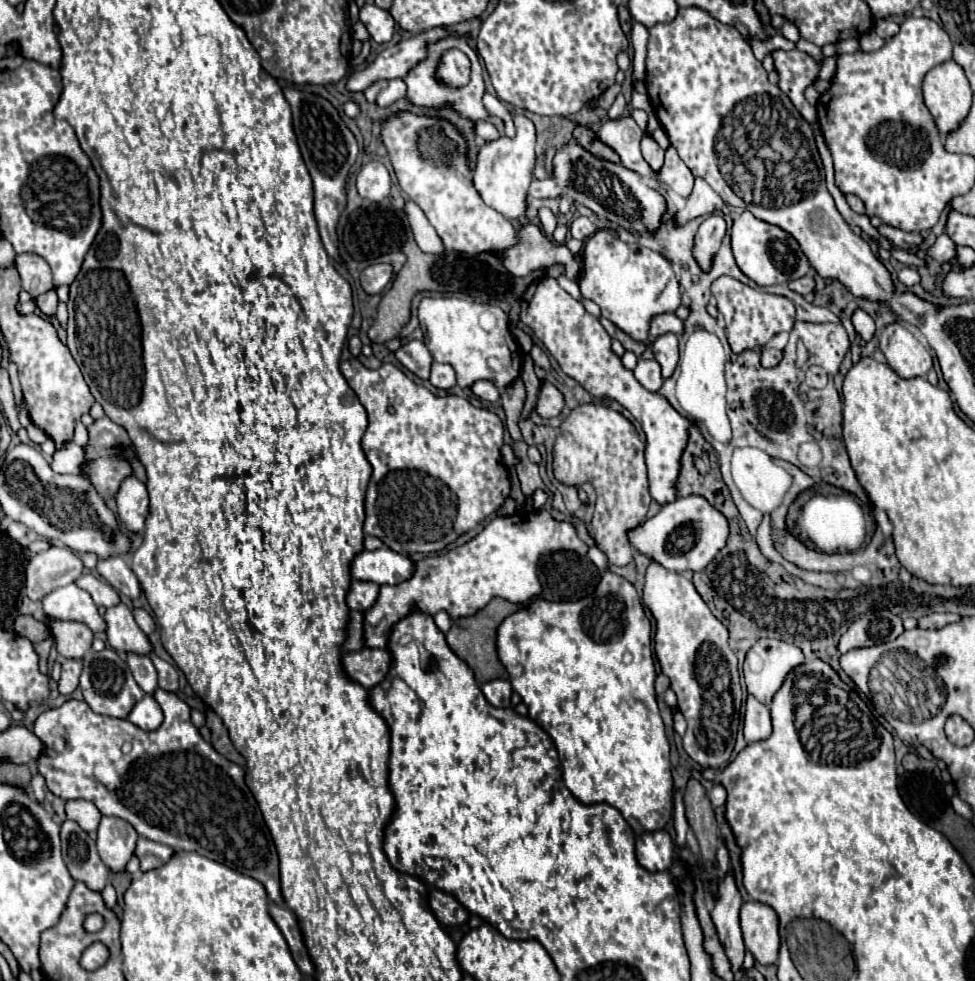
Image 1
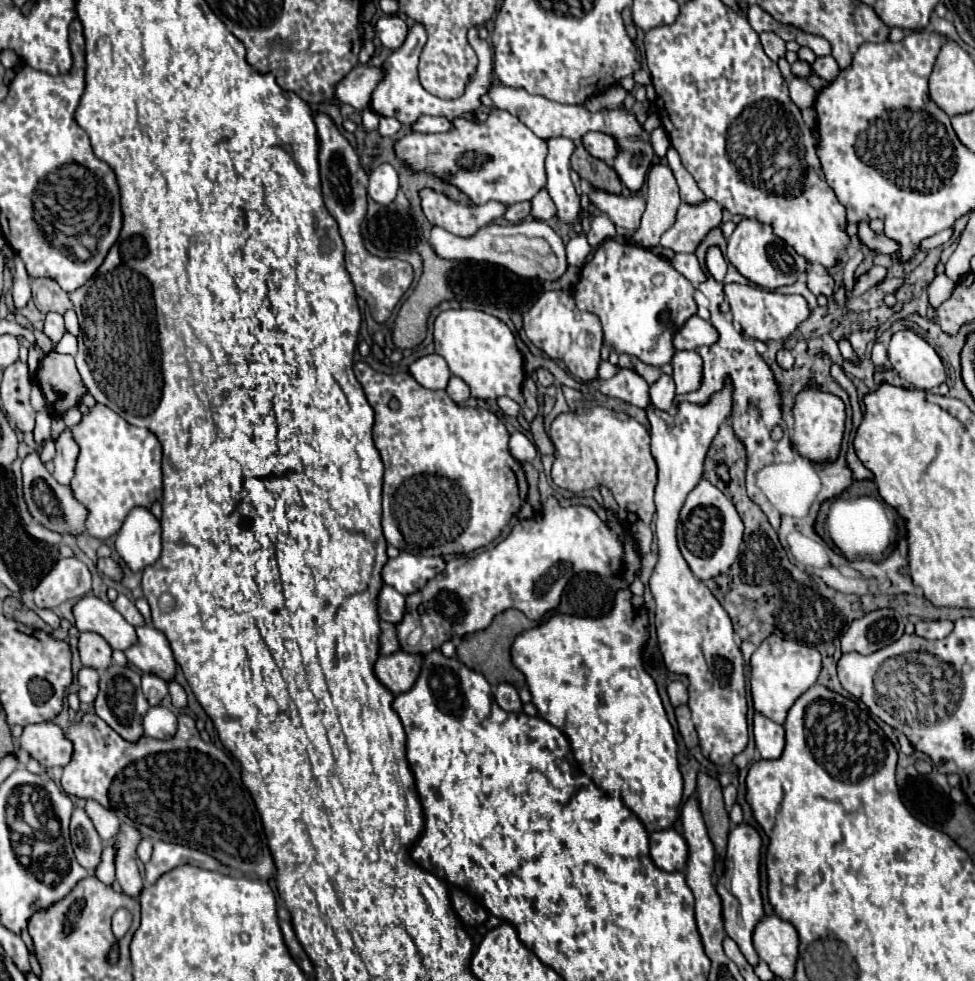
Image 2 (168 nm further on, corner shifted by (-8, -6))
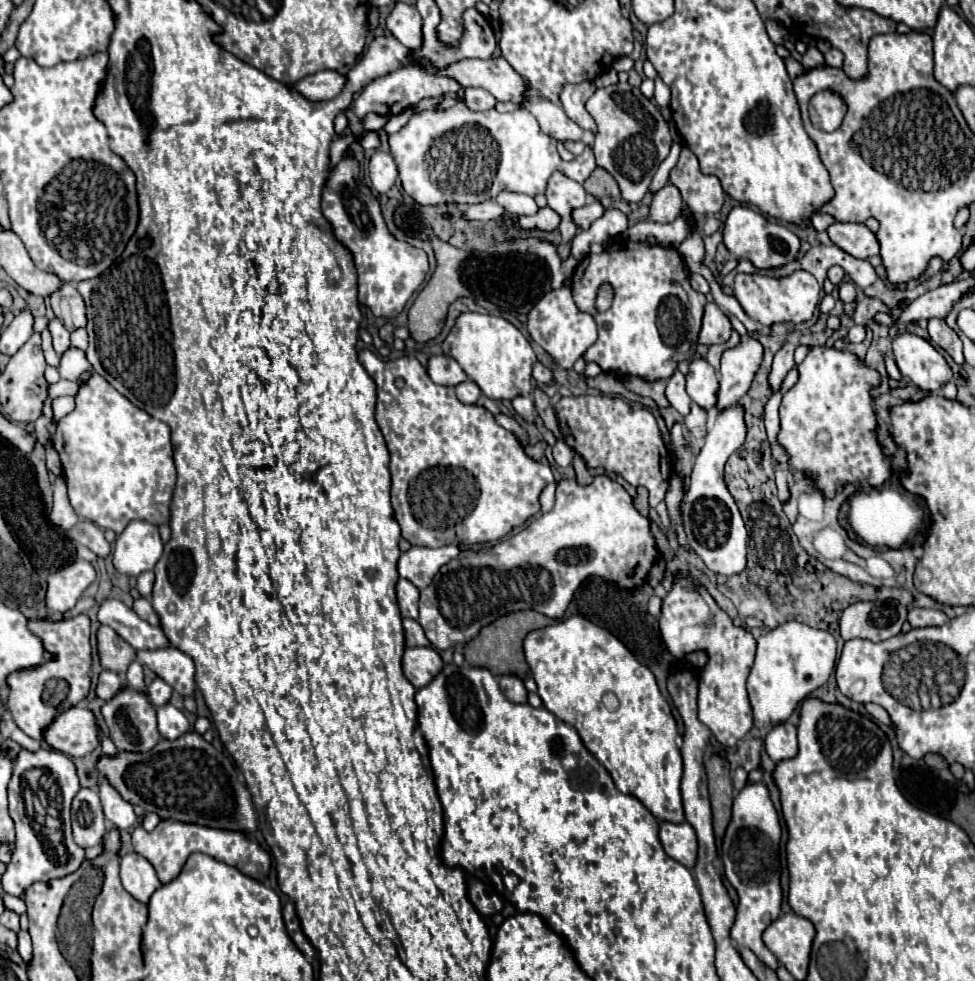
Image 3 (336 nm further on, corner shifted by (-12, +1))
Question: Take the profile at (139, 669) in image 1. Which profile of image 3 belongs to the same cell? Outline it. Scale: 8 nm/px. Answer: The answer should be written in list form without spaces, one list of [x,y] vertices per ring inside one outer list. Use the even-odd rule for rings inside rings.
[[[156,678],[150,686],[148,686],[148,692],[150,692],[150,700],[154,706],[164,706],[168,704],[170,696],[172,696],[172,688],[162,680],[162,678]]]

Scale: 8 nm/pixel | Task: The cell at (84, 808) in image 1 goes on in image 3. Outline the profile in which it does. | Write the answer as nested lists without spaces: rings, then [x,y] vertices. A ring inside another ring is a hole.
[[[102,782],[100,800],[102,800],[106,820],[118,826],[118,830],[128,830],[138,822],[138,816],[134,814],[132,804],[126,802],[110,782]]]

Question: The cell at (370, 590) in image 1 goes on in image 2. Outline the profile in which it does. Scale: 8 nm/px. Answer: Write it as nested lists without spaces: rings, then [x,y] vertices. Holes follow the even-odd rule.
[[[382,585],[380,593],[378,593],[378,615],[384,621],[390,623],[398,623],[402,621],[404,615],[404,595],[400,595],[394,587],[390,585]]]

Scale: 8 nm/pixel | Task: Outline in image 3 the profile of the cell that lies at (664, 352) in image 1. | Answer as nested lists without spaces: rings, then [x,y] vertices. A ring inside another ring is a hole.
[[[694,358],[690,362],[690,374],[686,376],[686,390],[692,402],[710,412],[718,402],[718,378],[714,368],[704,358]]]

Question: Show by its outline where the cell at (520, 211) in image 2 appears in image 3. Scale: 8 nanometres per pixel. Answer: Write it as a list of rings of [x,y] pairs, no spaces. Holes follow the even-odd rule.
[[[494,200],[482,202],[482,204],[474,204],[474,206],[468,206],[464,210],[464,218],[466,220],[494,220],[494,218],[498,218],[502,214],[504,214],[504,208],[498,206]]]

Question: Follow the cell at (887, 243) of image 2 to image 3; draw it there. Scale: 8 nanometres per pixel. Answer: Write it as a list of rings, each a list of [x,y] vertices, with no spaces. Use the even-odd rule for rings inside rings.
[[[834,222],[828,226],[828,236],[838,248],[852,254],[854,258],[864,260],[868,256],[878,254],[878,250],[880,250],[878,240],[874,238],[874,234],[864,224]]]

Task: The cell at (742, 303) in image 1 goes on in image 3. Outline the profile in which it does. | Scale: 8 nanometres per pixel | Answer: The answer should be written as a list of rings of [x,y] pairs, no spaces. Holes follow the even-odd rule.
[[[796,270],[790,276],[782,276],[782,278],[770,278],[762,274],[738,274],[734,282],[734,296],[738,298],[744,312],[752,320],[764,326],[772,326],[778,322],[796,322],[798,324],[798,322],[810,320],[812,312],[816,310],[820,302],[818,294],[820,294],[820,286],[816,278],[804,270]]]

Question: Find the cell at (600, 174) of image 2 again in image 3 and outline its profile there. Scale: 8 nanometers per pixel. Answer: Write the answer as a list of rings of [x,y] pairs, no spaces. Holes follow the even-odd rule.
[[[596,168],[594,174],[584,182],[584,190],[596,198],[616,198],[620,196],[620,190],[618,190],[618,184],[616,180],[602,168]]]

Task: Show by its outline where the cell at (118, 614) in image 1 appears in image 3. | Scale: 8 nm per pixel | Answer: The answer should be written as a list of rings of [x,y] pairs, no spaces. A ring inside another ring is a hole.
[[[168,646],[162,650],[140,650],[138,660],[140,664],[156,672],[180,696],[194,696],[196,692],[194,662],[188,654],[180,652],[178,648]]]

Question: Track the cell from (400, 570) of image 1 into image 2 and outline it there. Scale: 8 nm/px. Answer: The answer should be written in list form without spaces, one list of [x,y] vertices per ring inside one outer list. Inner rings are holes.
[[[400,553],[394,559],[388,559],[382,567],[382,581],[394,587],[402,595],[410,595],[422,589],[432,577],[442,573],[444,559],[442,557],[424,557]]]

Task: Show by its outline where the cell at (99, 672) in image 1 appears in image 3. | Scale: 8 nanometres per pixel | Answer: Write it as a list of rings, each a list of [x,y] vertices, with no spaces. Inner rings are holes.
[[[124,688],[112,700],[108,700],[102,706],[102,716],[104,716],[104,722],[108,726],[110,738],[118,746],[118,750],[140,752],[142,754],[142,752],[150,752],[162,740],[160,732],[156,728],[156,710],[154,710],[154,706],[150,704],[150,700],[144,694],[138,694],[130,688]]]

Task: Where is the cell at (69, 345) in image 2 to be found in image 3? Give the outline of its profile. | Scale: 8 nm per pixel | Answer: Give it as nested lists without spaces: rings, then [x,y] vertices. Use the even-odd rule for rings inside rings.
[[[70,348],[70,350],[60,358],[60,366],[58,366],[60,378],[78,382],[80,376],[82,376],[84,372],[88,372],[88,370],[92,370],[92,366],[90,366],[90,362],[86,360],[86,354],[84,354],[82,350]]]

